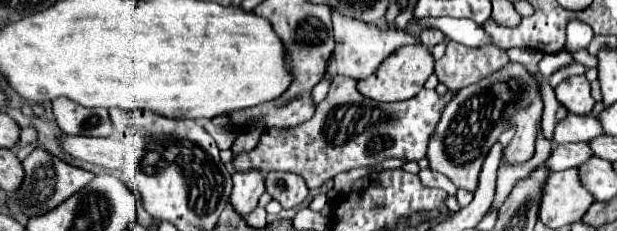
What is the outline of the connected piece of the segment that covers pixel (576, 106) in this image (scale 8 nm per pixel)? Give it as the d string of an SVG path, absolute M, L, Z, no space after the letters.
M574 75L564 79L554 87L556 99L574 115L588 115L596 101L590 95L590 81L584 75Z

